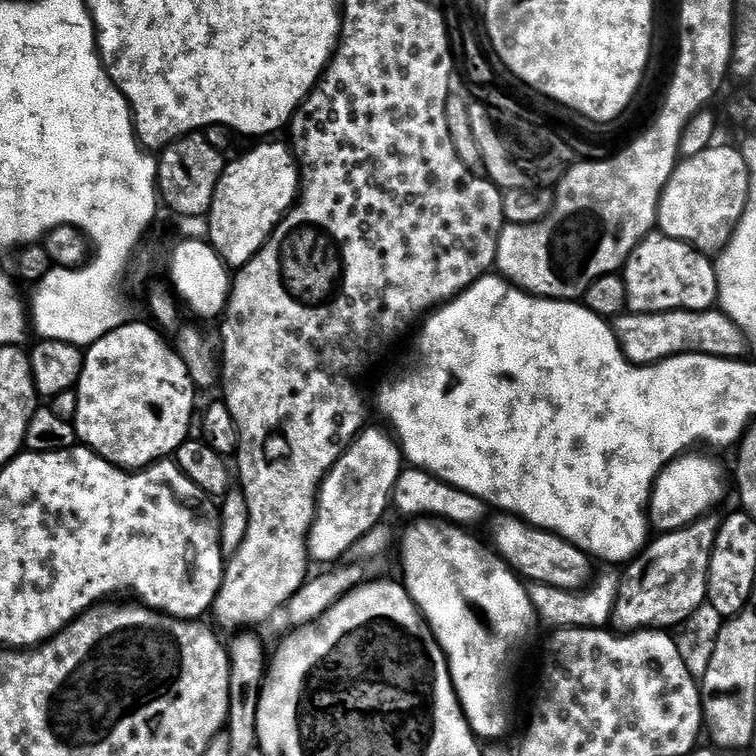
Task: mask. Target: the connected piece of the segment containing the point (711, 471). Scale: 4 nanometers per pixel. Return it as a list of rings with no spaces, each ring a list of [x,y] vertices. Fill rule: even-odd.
[[[685,454],[670,461],[652,487],[647,513],[651,527],[657,533],[677,532],[701,516],[709,515],[724,496],[724,480],[720,477],[719,466],[704,456],[692,455],[696,454]]]

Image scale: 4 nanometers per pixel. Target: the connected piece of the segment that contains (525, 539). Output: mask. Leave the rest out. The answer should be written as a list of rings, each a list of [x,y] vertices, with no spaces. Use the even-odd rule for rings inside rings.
[[[496,514],[492,520],[490,544],[496,555],[507,562],[509,568],[533,584],[558,586],[562,590],[574,592],[583,589],[594,576],[593,561],[587,552],[553,532],[532,527],[525,520],[519,520],[517,516]]]

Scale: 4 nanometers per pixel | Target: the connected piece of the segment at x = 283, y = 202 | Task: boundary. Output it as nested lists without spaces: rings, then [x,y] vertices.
[[[272,142],[257,143],[260,144],[257,148],[225,163],[224,172],[214,190],[212,208],[206,215],[206,239],[232,270],[243,268],[260,253],[264,243],[291,211],[302,187],[302,169],[295,152],[287,143],[268,143]]]

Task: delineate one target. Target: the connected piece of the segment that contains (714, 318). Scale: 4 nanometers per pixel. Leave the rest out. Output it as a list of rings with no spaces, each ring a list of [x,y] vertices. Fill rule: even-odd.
[[[678,310],[654,314],[628,312],[616,317],[614,331],[624,357],[637,366],[657,364],[660,360],[668,360],[672,356],[682,354],[706,354],[723,360],[739,360],[749,351],[746,334],[742,334],[736,323],[719,310],[706,312]]]

